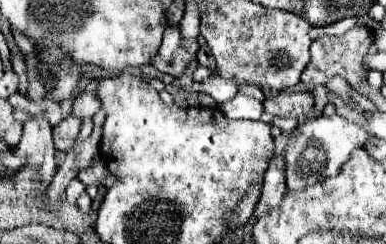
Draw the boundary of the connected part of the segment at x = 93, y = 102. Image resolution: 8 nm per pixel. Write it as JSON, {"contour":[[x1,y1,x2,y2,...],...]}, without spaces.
{"contour":[[80,92,78,98,74,100,72,114,78,118,92,118,100,110,100,98,96,92]]}

